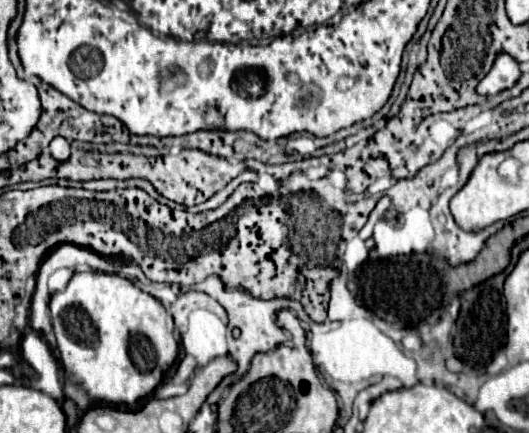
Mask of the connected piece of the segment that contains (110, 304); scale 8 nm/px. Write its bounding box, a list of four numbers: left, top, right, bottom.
[50,271,178,405]

